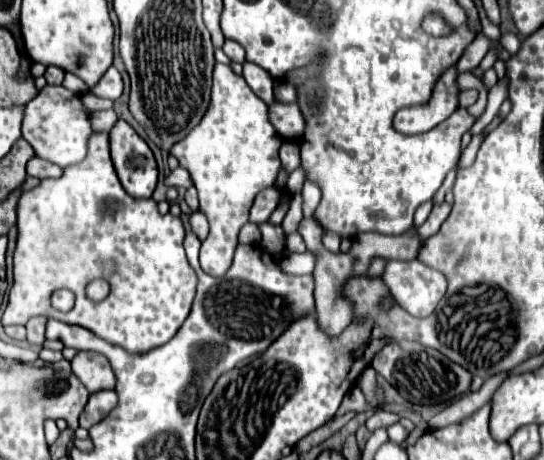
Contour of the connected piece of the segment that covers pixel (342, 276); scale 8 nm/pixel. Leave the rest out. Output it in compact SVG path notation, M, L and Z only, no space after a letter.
M303 219L299 223L299 233L305 239L309 249L319 251L317 267L313 271L313 277L315 277L315 301L317 301L317 325L329 337L341 335L345 331L345 327L349 327L349 323L353 321L353 303L345 297L345 285L349 283L349 279L365 275L365 271L369 269L371 261L377 259L377 257L381 257L381 259L407 259L407 233L401 233L401 235L361 233L359 237L353 239L353 247L347 253L347 257L343 253L339 253L339 255L329 253L321 245L321 227L315 221Z

